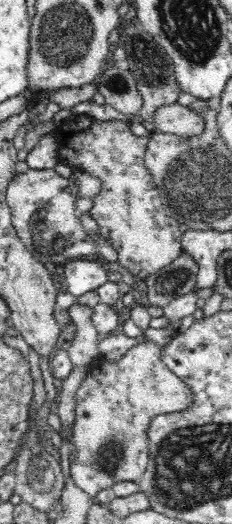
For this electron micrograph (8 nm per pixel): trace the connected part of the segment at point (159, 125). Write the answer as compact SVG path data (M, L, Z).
M173 103L155 111L154 130L183 139L193 139L205 133L205 118L199 111Z

